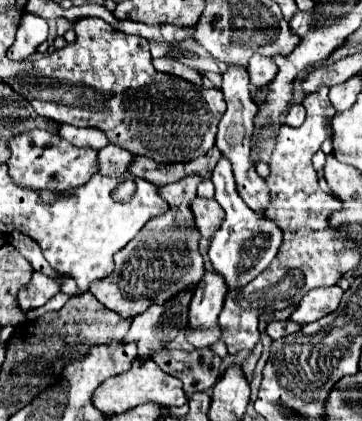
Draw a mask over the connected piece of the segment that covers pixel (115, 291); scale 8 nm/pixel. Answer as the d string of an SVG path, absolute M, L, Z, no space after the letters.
M188 175L184 181L160 187L160 195L172 209L150 219L136 239L132 239L124 249L116 253L112 279L104 277L90 285L90 291L104 307L116 309L116 313L122 317L136 317L144 313L152 303L164 303L176 293L198 285L204 275L204 259L198 251L198 231L194 227L190 203L196 197L197 186L201 181L200 175Z

